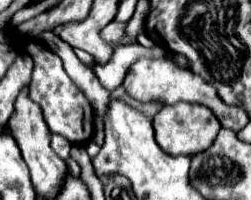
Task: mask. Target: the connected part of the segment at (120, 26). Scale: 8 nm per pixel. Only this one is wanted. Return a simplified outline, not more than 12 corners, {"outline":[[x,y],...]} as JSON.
{"outline":[[112,21],[102,39],[118,45],[118,39],[126,31],[126,23]]}

